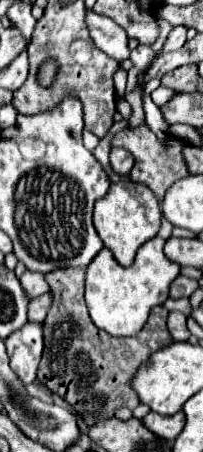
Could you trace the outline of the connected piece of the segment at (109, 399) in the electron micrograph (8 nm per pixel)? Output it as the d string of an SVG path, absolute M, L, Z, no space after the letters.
M84 268L56 269L46 275L46 281L50 285L50 293L54 295L54 303L44 321L44 353L38 367L38 381L52 393L66 399L88 427L114 417L118 407L134 409L140 403L138 395L134 395L134 389L130 387L134 371L138 371L138 367L146 363L154 351L172 343L166 329L168 311L162 305L154 307L138 335L112 337L100 331L88 315Z

